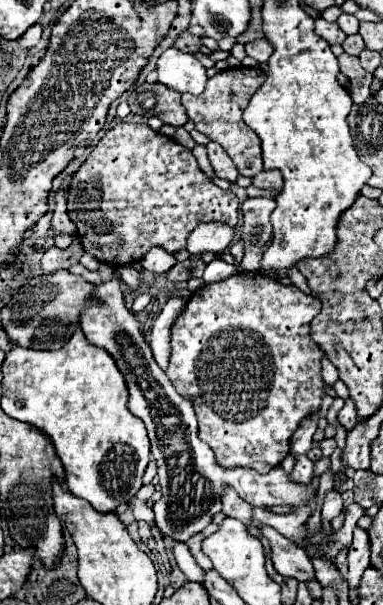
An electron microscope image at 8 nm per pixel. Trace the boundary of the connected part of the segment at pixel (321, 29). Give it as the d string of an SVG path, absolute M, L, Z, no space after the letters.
M316 18L316 34L326 38L330 44L342 44L346 34L340 30L336 22L326 22L322 18Z

